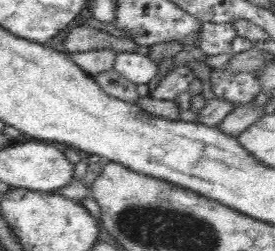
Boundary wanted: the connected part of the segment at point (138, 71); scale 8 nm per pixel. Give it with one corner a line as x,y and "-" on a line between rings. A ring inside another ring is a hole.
122,52
115,56
114,69
135,84
147,84
158,74
158,66
148,55

